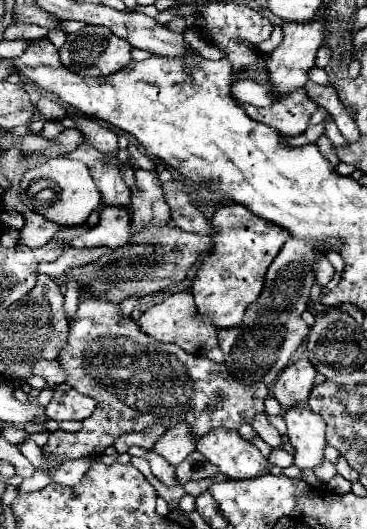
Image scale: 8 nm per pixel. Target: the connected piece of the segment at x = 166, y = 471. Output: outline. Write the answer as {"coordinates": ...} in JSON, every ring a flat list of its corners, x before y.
{"coordinates":[[149,452,145,460,149,462,151,472,157,476,157,480,163,482,166,486,179,485,179,482,177,482,177,478,175,476,175,468,171,468,171,466,167,464,167,461,163,457,159,456,159,454]]}

